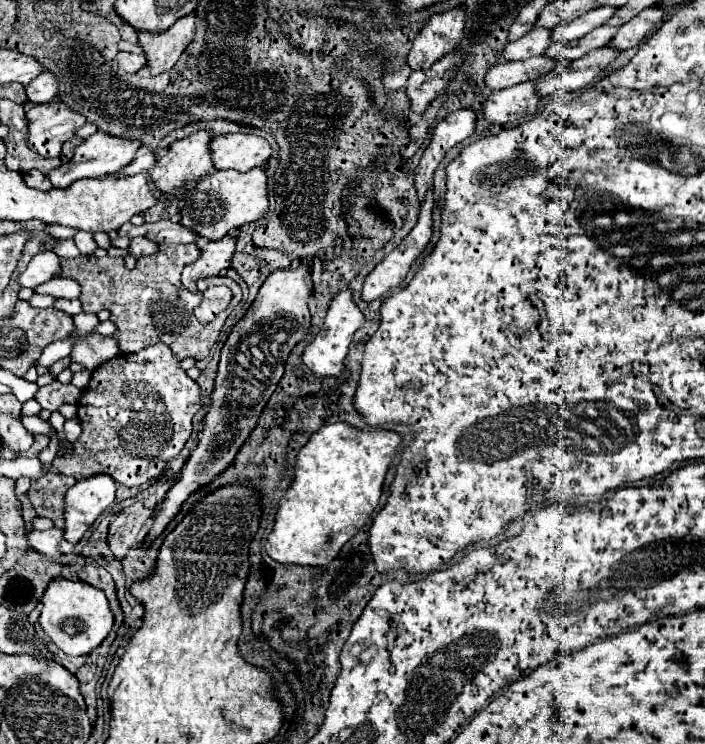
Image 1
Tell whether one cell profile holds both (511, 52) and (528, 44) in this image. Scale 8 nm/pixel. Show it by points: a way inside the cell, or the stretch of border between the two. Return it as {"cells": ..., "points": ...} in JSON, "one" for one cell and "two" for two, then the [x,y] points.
{"cells":"one","points":[[519,49]]}

